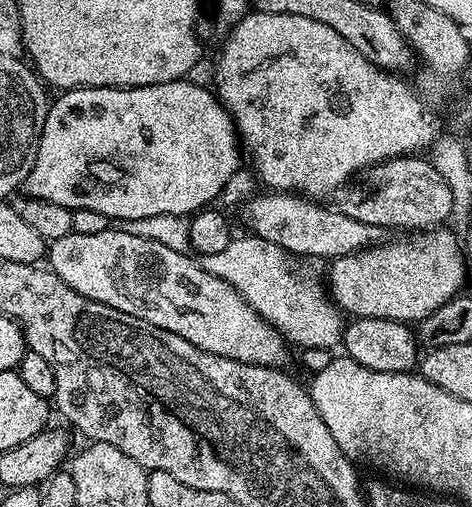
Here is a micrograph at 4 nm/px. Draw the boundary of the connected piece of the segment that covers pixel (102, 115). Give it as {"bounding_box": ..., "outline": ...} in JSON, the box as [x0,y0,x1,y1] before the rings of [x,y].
{"bounding_box":[23,78,243,222],"outline":[[[182,78],[142,88],[70,88],[58,96],[61,97],[50,103],[49,113],[43,122],[43,134],[39,138],[35,166],[31,166],[31,174],[27,174],[23,185],[29,196],[43,198],[47,202],[59,202],[59,206],[71,209],[99,210],[99,214],[107,214],[110,222],[131,218],[155,218],[155,214],[175,214],[189,218],[194,212],[210,207],[216,201],[213,199],[222,195],[227,180],[242,167],[243,148],[239,143],[237,125],[233,123],[229,111],[208,87],[192,84],[189,79]]]}

